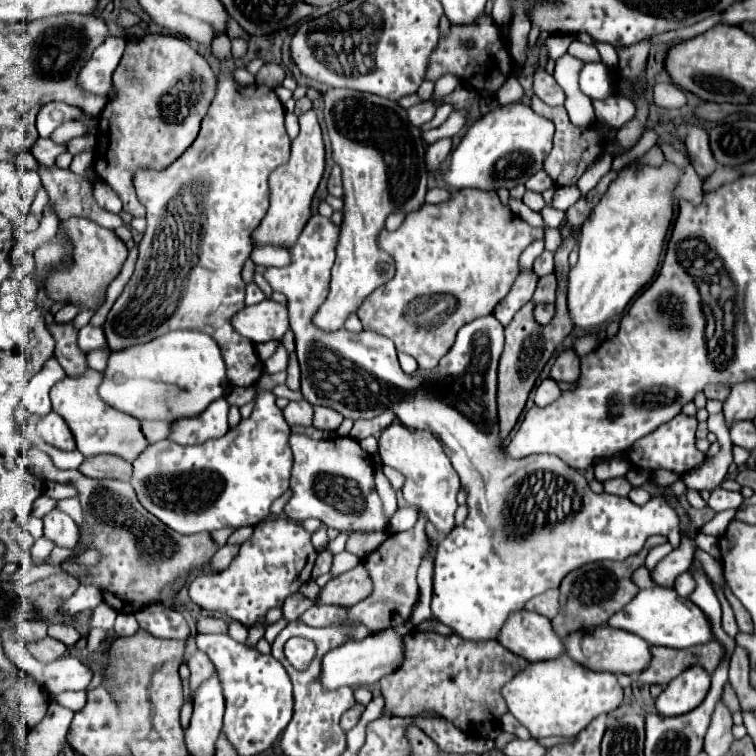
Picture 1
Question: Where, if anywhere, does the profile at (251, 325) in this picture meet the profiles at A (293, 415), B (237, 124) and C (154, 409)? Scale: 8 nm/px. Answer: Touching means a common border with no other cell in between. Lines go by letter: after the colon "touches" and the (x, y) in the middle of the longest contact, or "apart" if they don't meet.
A: apart
B: touches (236, 330)
C: apart

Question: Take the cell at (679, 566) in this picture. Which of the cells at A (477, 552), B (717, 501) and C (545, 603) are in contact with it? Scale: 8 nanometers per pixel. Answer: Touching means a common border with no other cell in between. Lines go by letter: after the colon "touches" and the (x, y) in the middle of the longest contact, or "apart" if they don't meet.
A: touches (679, 541)
B: apart
C: apart

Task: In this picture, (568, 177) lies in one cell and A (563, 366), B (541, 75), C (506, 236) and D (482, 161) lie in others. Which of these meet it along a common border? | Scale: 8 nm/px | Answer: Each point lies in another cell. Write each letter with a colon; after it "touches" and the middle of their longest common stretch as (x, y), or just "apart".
A: apart
B: touches (546, 102)
C: apart
D: touches (553, 133)

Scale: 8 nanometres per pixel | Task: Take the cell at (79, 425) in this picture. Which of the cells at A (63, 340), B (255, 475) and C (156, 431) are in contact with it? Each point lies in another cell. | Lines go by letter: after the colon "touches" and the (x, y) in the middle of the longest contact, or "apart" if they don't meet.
A: touches (78, 376)
B: touches (140, 454)
C: touches (143, 432)

